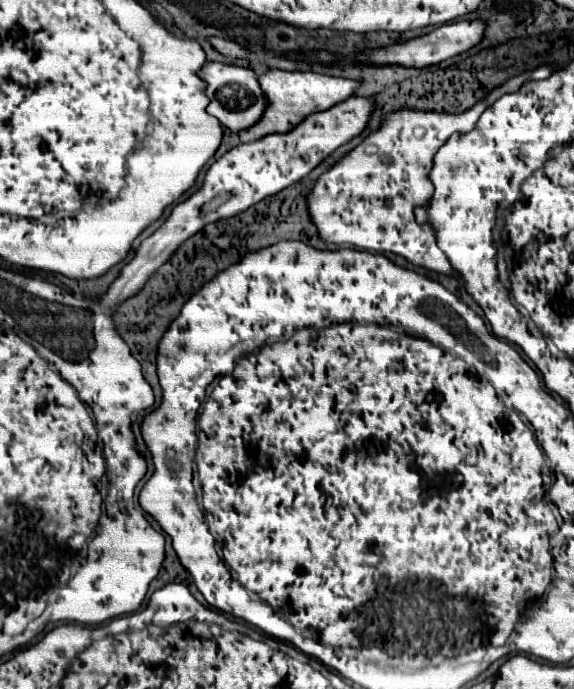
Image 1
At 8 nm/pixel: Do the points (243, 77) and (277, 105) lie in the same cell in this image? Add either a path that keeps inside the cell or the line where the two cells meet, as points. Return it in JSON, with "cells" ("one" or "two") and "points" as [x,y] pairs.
{"cells":"two","points":[[238,133],[254,125],[262,117],[264,108],[266,108],[267,100],[258,84],[257,77]]}

